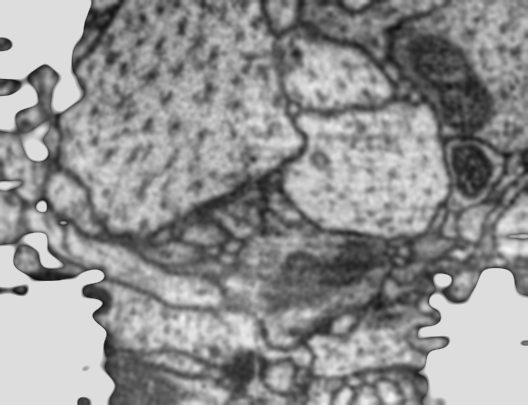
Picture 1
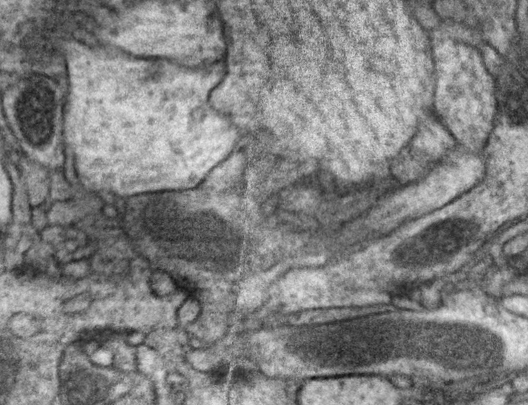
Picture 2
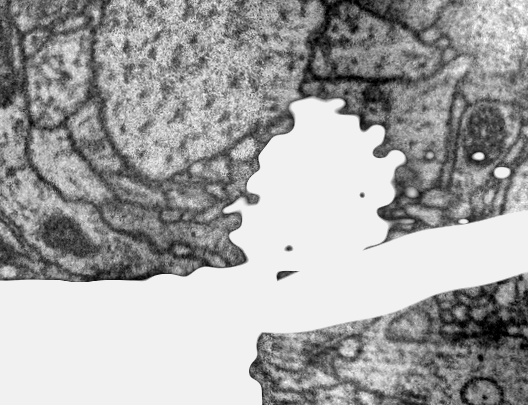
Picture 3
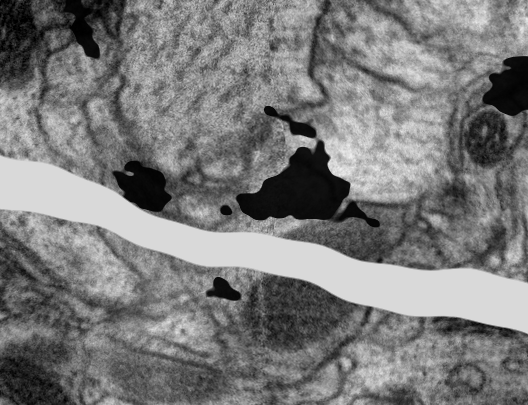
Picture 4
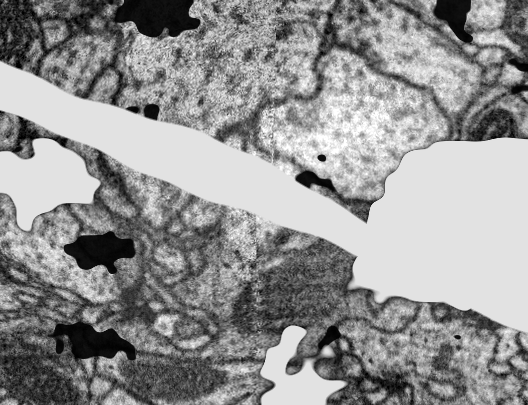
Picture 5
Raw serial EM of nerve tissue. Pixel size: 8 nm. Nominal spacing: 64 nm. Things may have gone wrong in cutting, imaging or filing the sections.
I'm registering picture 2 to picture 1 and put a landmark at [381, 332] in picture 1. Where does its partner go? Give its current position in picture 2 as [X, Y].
[121, 291]

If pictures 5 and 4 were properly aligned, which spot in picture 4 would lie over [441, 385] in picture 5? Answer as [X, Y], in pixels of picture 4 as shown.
[453, 386]

